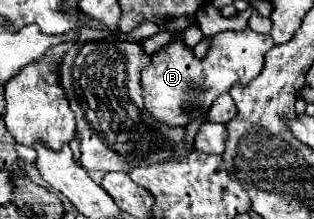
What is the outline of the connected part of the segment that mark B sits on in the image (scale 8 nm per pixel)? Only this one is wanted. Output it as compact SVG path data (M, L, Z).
M249 27L243 31L221 31L207 37L209 49L203 59L197 59L193 49L173 37L157 53L151 55L151 63L141 71L143 103L145 109L167 127L187 127L197 117L205 115L213 101L229 93L237 83L247 85L263 69L263 57L273 47L271 35L255 33Z

